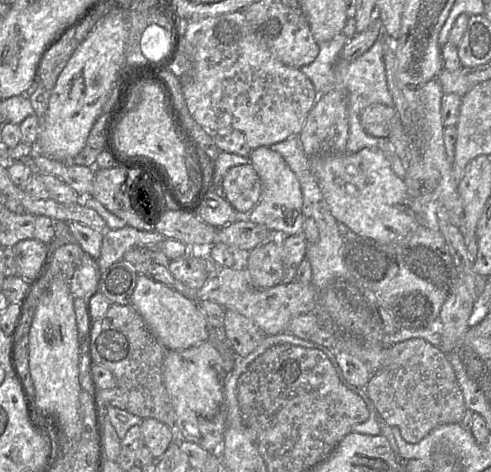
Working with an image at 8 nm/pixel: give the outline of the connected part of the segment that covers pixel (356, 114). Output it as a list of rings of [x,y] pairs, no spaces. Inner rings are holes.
[[[338,34],[328,41],[317,43],[319,51],[316,58],[311,63],[299,68],[299,70],[311,81],[317,96],[337,89],[345,89],[347,91],[349,135],[346,144],[346,152],[356,153],[363,148],[380,150],[388,158],[393,172],[399,178],[403,179],[405,169],[388,137],[378,138],[369,135],[364,131],[360,122],[361,112],[367,106],[371,104],[393,105],[385,75],[382,36],[373,43],[370,49],[353,61],[340,58],[340,53],[349,39],[350,38],[344,34]]]

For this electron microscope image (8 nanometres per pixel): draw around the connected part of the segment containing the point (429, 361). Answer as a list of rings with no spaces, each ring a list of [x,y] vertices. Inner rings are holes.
[[[421,338],[385,347],[381,351],[381,366],[372,373],[366,393],[384,421],[391,427],[398,427],[409,443],[420,442],[439,425],[460,423],[466,411],[448,355]]]

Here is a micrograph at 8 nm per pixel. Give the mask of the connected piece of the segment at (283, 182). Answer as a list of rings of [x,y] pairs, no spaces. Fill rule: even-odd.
[[[260,146],[251,151],[250,163],[256,170],[262,185],[260,199],[248,219],[264,225],[270,231],[283,232],[288,236],[303,233],[306,216],[303,213],[303,198],[299,181],[282,156],[269,147]]]

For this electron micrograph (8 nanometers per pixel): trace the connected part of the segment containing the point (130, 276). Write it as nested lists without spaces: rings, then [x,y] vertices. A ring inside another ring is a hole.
[[[123,260],[108,267],[101,278],[100,292],[110,304],[131,305],[138,273]]]

